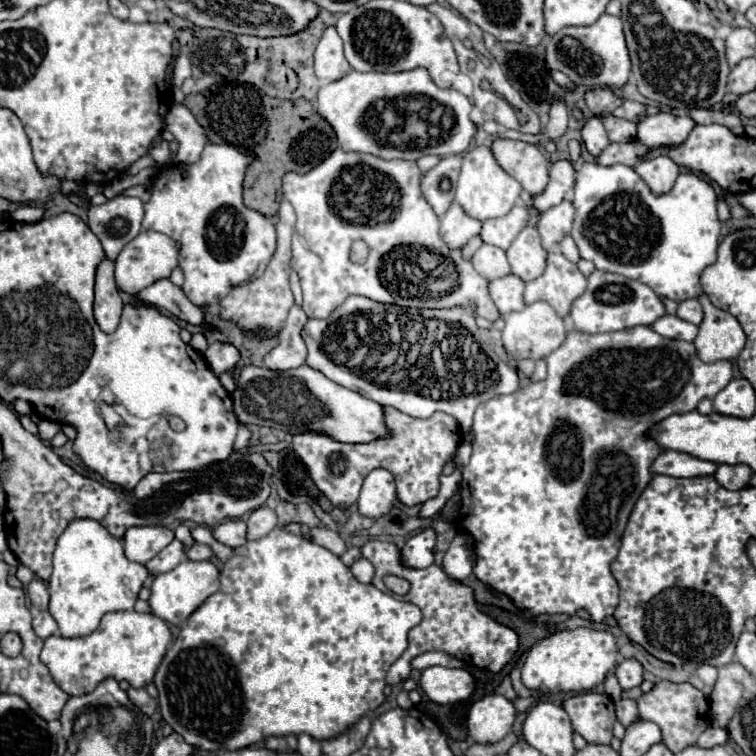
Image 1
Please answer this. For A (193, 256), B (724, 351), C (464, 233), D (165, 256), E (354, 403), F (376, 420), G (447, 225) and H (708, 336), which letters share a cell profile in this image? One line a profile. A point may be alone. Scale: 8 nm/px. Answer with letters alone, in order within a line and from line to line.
A
B H
C G
D
E F

